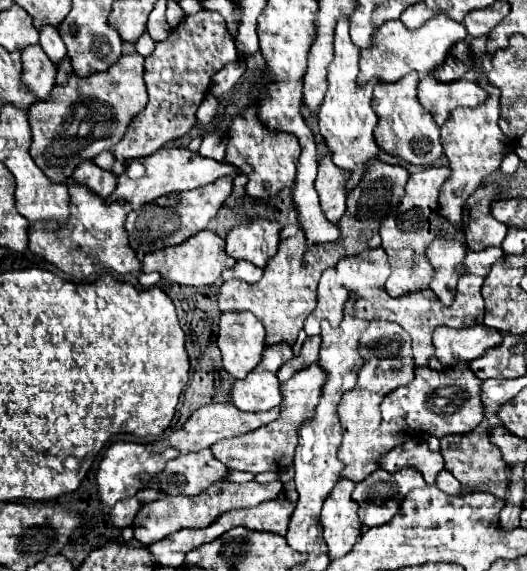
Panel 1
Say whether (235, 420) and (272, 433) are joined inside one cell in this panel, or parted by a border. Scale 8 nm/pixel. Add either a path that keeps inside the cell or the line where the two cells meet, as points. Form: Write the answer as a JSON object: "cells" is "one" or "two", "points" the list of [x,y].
{"cells":"two","points":[[211,448],[212,445],[221,440],[251,433],[275,421],[280,416],[281,405]]}

